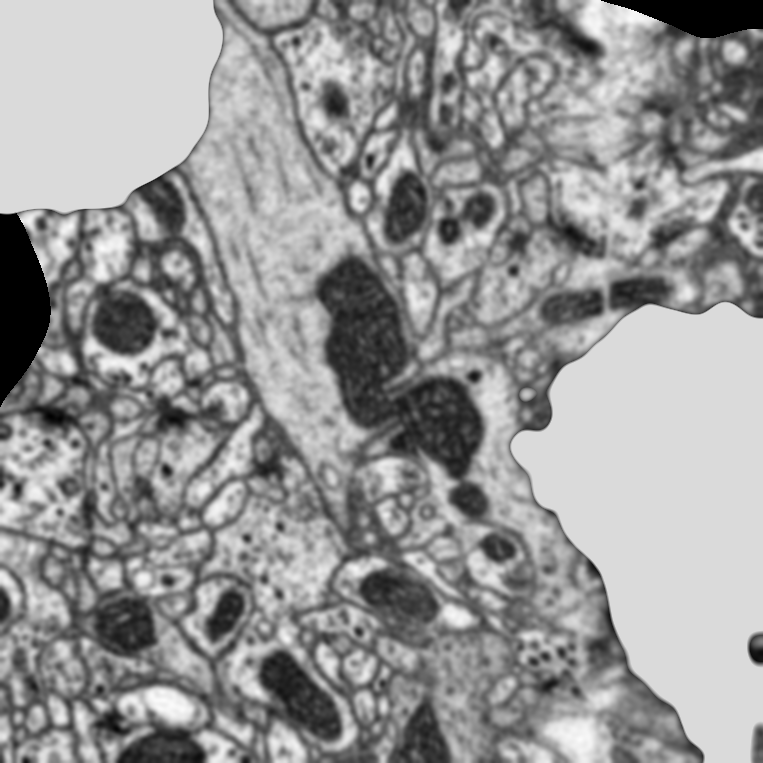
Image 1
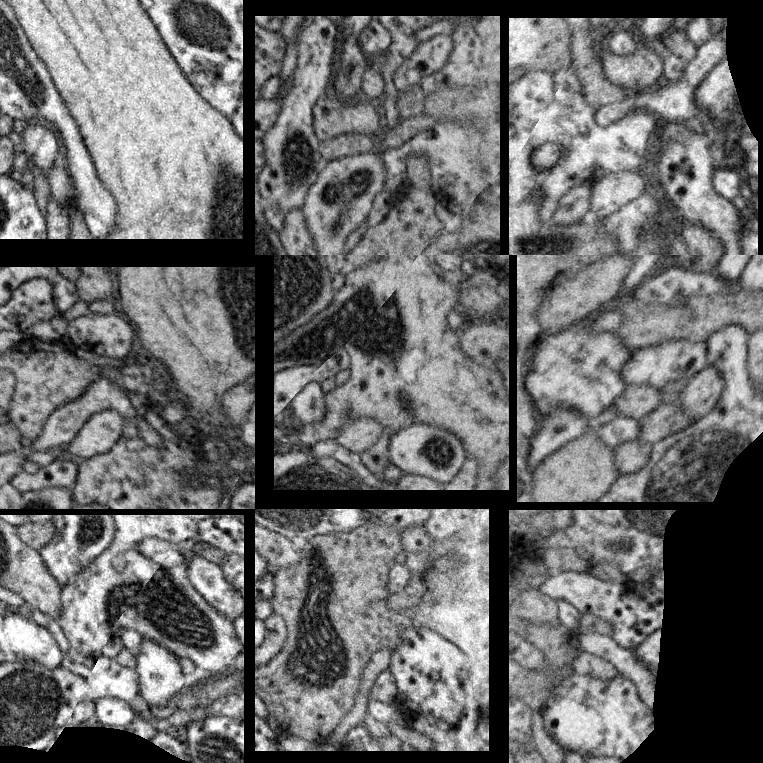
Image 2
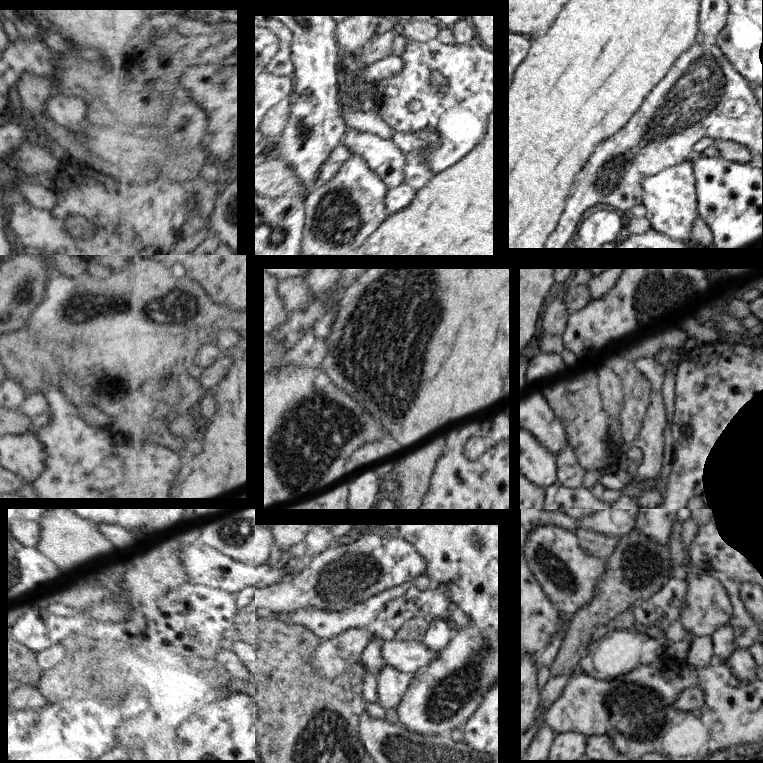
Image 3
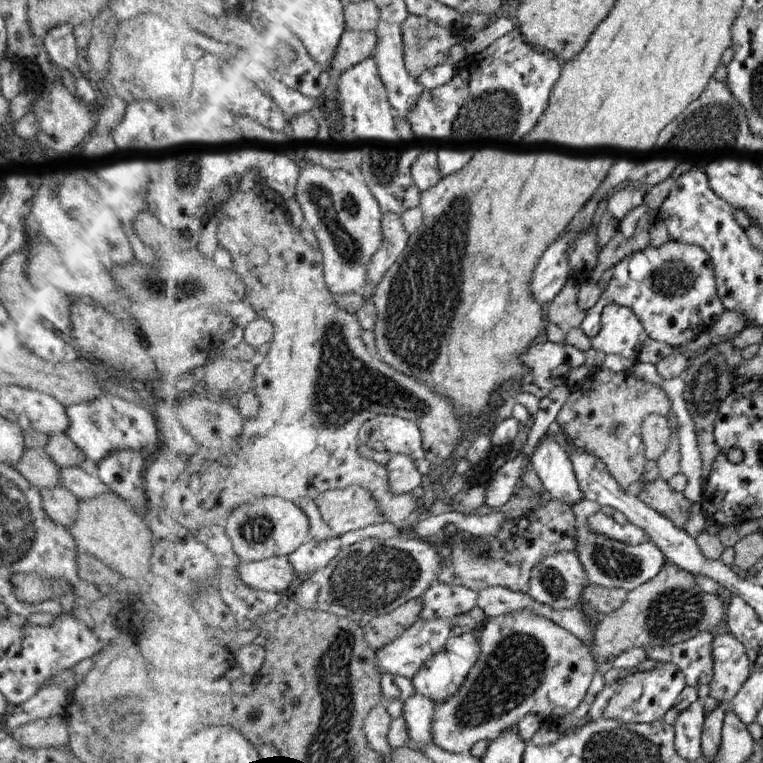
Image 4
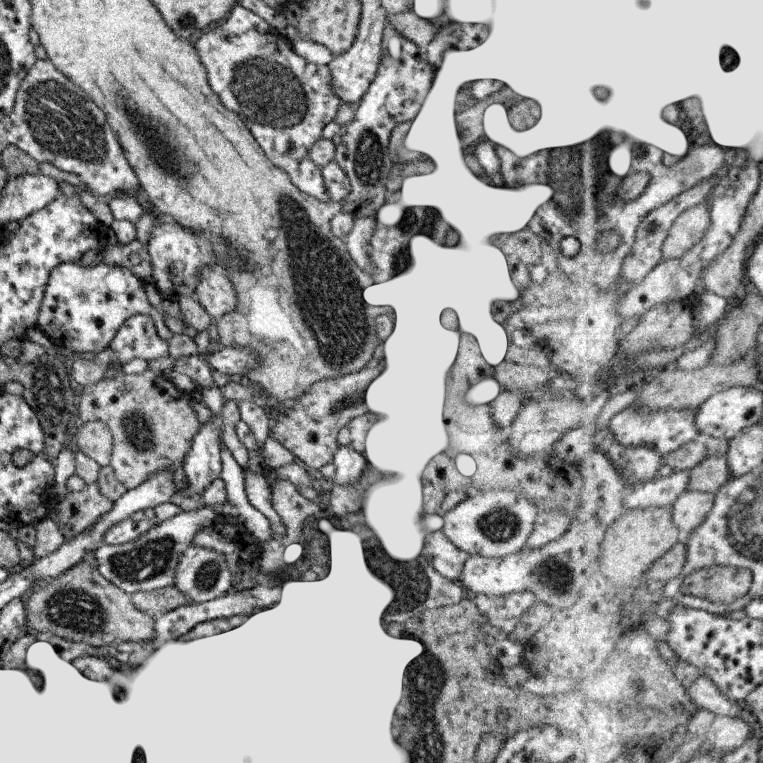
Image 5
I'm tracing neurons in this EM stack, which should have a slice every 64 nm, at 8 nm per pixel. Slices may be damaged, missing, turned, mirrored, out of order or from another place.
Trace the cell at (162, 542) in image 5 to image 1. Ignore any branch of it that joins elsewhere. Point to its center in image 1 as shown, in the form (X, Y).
(152, 582)

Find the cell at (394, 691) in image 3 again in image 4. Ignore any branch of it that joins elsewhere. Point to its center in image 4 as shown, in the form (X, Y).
(418, 711)

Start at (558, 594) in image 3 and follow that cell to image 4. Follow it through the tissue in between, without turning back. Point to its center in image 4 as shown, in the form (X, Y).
(558, 580)

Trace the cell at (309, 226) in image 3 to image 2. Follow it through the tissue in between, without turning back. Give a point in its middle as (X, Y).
(293, 158)

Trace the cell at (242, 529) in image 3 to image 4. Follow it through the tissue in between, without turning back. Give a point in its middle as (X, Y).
(269, 528)

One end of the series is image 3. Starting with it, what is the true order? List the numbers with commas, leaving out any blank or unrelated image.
3, 1, 2, 4, 5

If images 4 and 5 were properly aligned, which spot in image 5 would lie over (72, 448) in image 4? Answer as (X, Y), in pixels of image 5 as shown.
(685, 451)

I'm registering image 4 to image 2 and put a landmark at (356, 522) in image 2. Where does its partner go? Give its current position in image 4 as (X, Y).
(298, 601)

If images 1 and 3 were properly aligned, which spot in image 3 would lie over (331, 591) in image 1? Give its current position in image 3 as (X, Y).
(420, 569)

